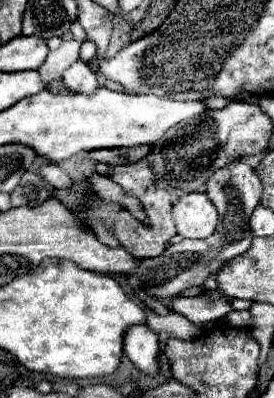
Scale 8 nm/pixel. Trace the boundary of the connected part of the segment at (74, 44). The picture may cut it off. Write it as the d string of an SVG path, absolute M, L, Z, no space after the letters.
M65 39L59 49L49 51L45 63L37 69L41 75L41 81L45 83L45 89L49 89L53 83L61 81L63 71L71 67L75 61L79 61L79 47L81 43L75 39Z

